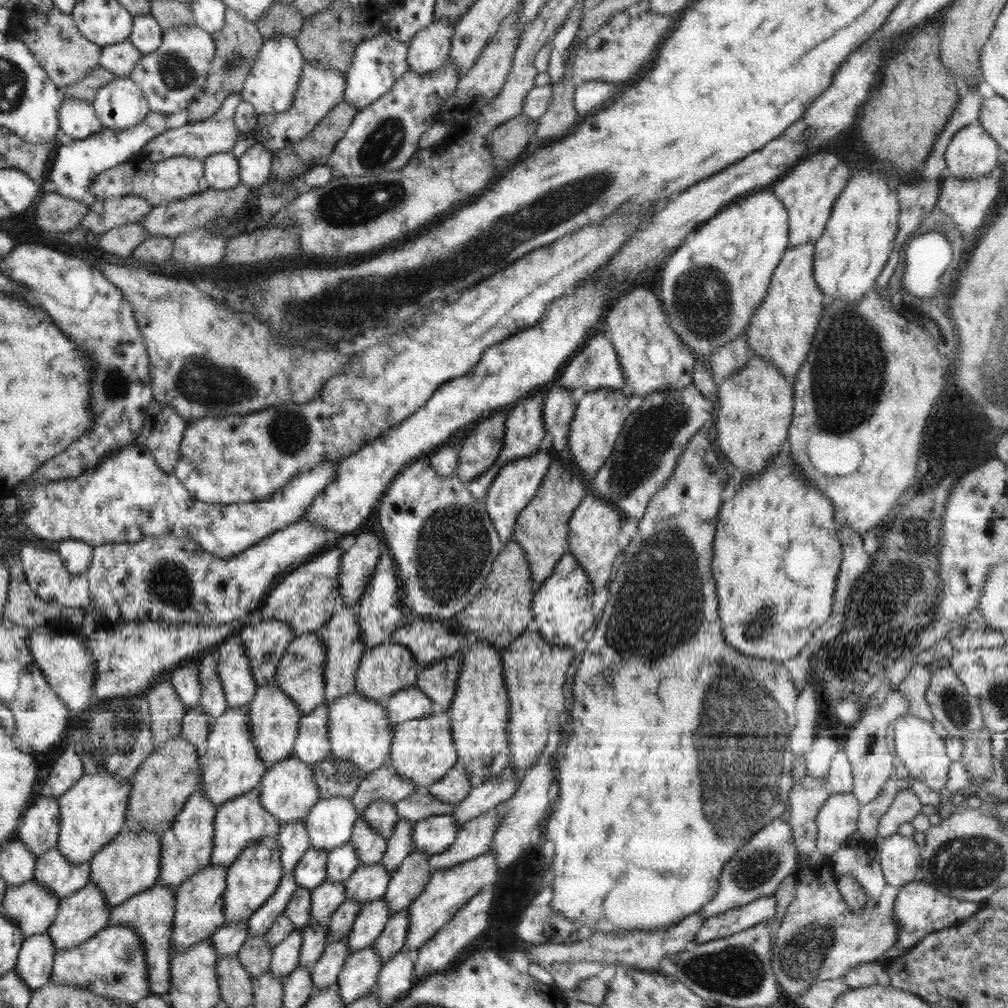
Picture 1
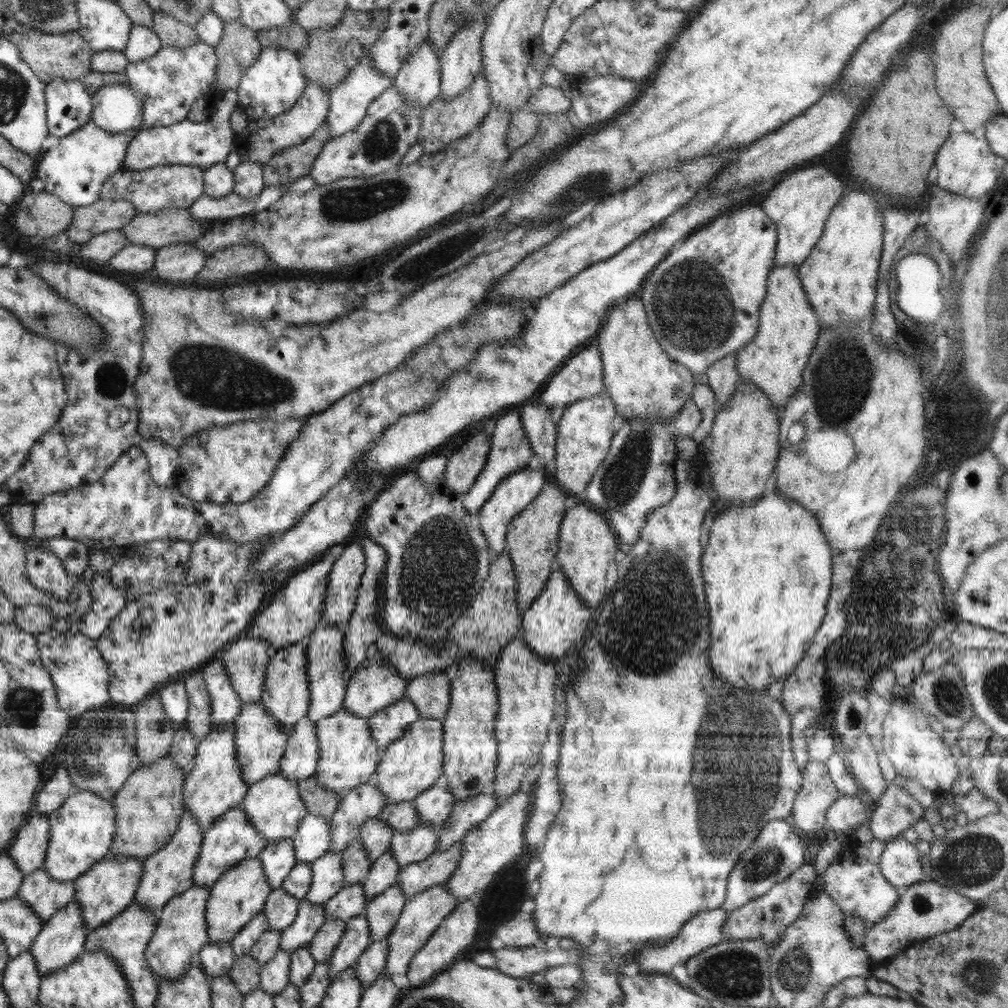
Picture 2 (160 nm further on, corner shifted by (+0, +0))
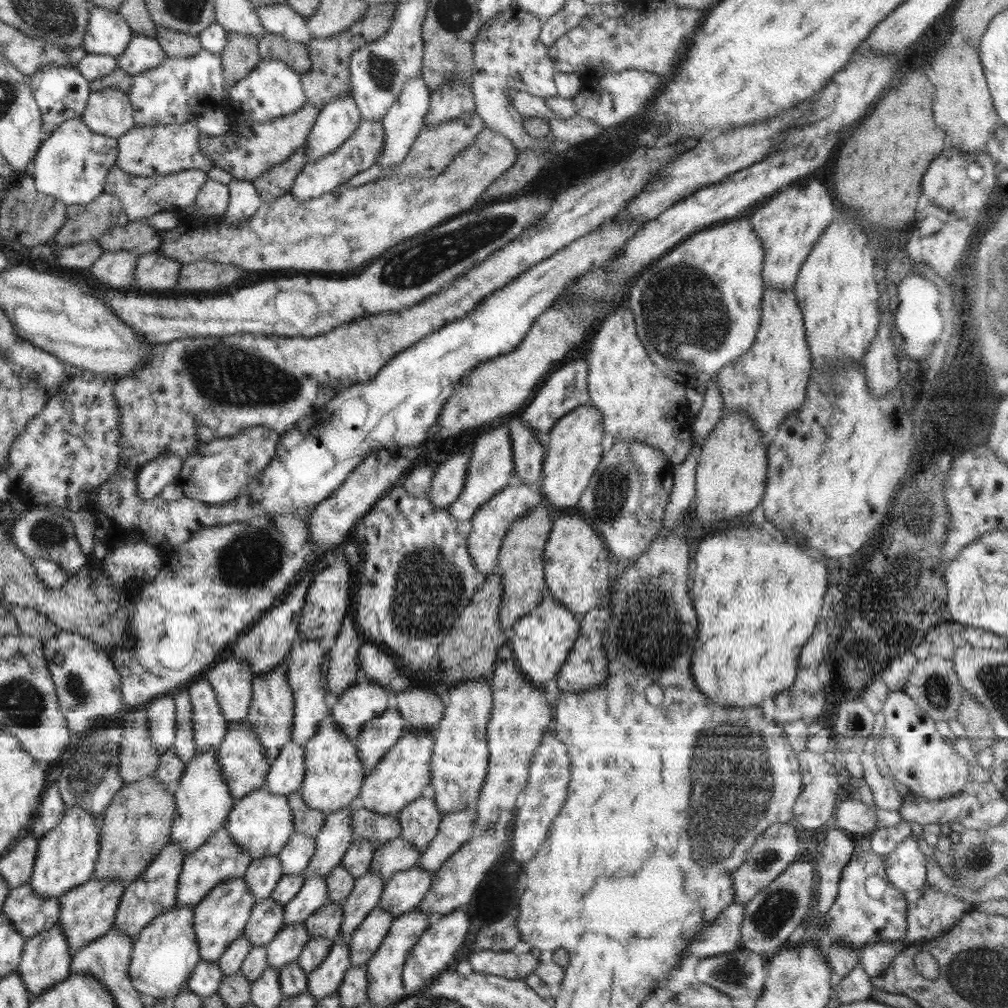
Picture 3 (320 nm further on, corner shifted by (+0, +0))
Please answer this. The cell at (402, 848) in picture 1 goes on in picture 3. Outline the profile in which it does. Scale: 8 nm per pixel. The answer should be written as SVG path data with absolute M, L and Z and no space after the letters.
M367 871L364 876L356 879L351 893L341 902L343 919L339 936L348 938L356 931L366 915L379 906L384 880L377 872Z

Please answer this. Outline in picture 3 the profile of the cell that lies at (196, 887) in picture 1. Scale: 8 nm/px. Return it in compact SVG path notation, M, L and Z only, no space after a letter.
M177 906L159 914L139 933L133 942L128 967L135 989L152 998L172 998L187 990L191 972L201 961L199 946L194 933L193 906Z

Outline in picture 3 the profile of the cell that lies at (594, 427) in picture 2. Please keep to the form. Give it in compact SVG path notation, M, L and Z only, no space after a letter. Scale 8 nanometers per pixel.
M591 404L578 406L578 408L571 410L568 414L562 416L562 418L559 418L553 424L553 427L545 440L546 448L543 458L543 473L545 474L545 477L542 479L540 491L544 500L549 502L556 513L563 509L577 506L582 493L590 484L590 479L602 460L601 444L604 436L605 430L603 427L602 413Z

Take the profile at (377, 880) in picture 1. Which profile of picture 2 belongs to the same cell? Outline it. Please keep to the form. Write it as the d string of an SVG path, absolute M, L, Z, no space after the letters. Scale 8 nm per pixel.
M363 883L350 884L338 891L330 900L323 903L325 919L337 918L347 922L347 919L364 914L367 900L363 891Z

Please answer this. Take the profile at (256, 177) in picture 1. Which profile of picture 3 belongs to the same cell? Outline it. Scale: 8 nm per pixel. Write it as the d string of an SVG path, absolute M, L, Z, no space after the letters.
M233 179L228 186L228 209L222 218L228 225L236 227L250 221L259 210L262 200L252 181Z

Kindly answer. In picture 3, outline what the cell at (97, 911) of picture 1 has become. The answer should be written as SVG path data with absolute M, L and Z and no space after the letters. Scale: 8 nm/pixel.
M54 925L50 930L35 934L32 938L26 940L17 971L20 978L23 978L32 997L37 997L44 990L48 990L51 986L62 982L71 974L71 956L66 935L58 925Z

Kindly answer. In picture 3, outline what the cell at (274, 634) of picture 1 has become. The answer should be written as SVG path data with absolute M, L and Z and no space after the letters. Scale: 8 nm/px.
M227 654L220 657L204 675L214 689L222 715L229 725L247 717L252 702L254 677L248 662Z

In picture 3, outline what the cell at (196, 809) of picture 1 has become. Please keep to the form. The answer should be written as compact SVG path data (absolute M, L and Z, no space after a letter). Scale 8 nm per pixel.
M168 842L154 860L151 860L146 870L124 889L111 928L126 933L130 939L136 939L149 922L152 922L159 914L173 908L176 905L178 879L185 856L181 846Z

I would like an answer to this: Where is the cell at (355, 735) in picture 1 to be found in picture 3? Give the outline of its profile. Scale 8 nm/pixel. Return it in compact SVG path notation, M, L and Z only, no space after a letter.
M332 716L319 723L316 734L303 749L306 770L299 792L306 804L312 810L319 810L328 815L356 803L366 774L354 741L340 731Z

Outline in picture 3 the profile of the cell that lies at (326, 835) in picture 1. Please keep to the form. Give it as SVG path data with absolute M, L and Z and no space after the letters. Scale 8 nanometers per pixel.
M295 832L277 854L282 874L303 874L312 855L316 852L315 836Z

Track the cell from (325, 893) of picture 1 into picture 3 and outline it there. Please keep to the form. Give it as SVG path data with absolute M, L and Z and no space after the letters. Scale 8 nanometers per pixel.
M305 921L286 924L266 946L267 966L280 970L300 956L303 946L310 940Z

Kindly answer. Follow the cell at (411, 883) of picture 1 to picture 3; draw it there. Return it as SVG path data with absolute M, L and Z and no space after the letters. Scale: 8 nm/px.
M381 906L366 915L349 940L351 966L360 966L370 960L386 938L393 920L393 916Z

